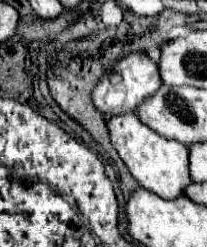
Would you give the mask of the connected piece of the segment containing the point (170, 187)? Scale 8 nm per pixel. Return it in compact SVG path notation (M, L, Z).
M135 113L109 117L105 123L109 129L111 145L115 147L115 151L119 153L119 157L123 159L123 163L127 165L127 169L131 171L131 175L135 177L135 181L141 187L151 189L153 193L157 193L163 199L175 199L183 195L183 187L191 183L189 153L185 145L173 139L165 139L159 133L155 133L153 129L145 127L145 123L141 123Z

